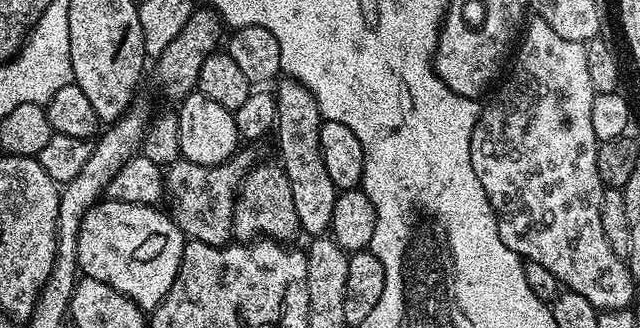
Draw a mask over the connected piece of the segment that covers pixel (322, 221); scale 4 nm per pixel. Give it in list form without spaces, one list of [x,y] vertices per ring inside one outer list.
[[[284,76],[274,86],[273,92],[277,103],[277,119],[273,130],[273,138],[279,144],[277,161],[289,179],[289,188],[293,190],[299,228],[304,234],[326,234],[331,228],[337,190],[333,179],[329,179],[329,171],[325,171],[325,159],[321,157],[321,127],[324,119],[317,107],[317,99],[301,82],[289,76]]]

